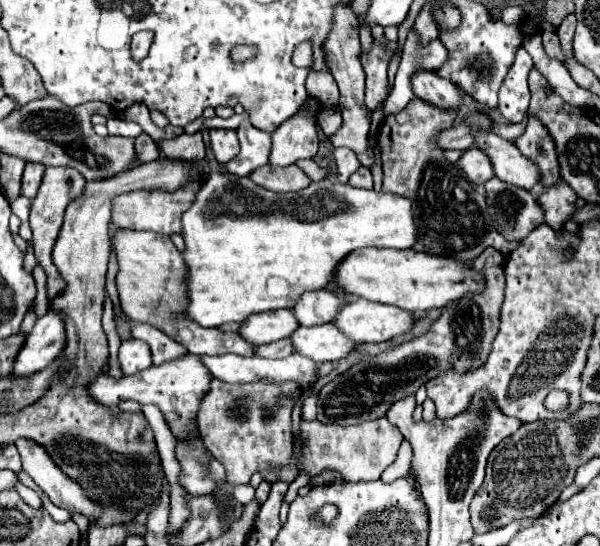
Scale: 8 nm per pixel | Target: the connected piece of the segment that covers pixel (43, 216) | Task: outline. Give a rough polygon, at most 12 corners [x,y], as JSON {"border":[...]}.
{"border":[[47,167],[31,203],[35,257],[49,299],[65,289],[51,261],[65,209],[86,180],[71,167]]}

